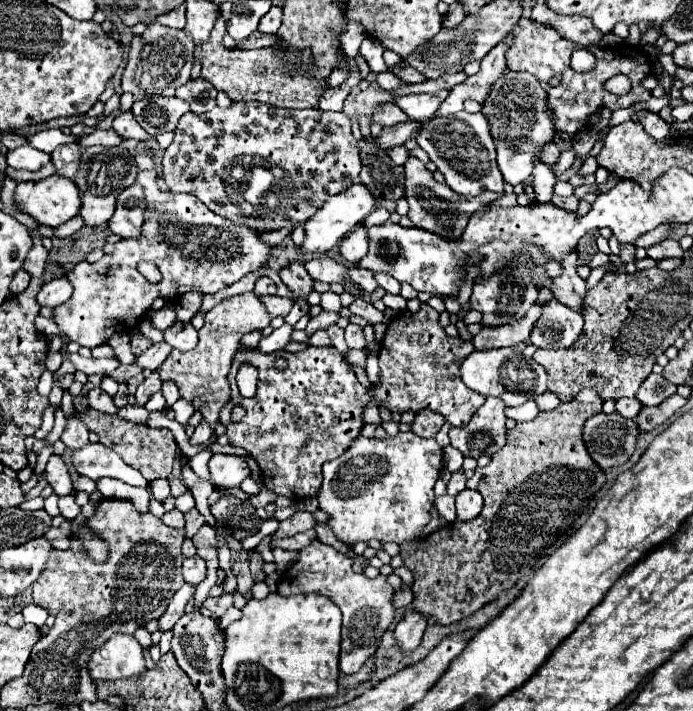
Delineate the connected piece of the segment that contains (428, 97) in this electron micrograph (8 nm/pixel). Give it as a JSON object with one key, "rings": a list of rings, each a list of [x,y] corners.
{"rings":[[[445,90],[439,92],[439,96],[437,96],[437,94],[407,94],[407,96],[395,96],[393,102],[395,102],[409,118],[425,122],[425,120],[429,120],[429,118],[435,114],[435,110],[439,108],[441,100],[445,100],[447,94],[449,94],[449,92],[445,92]]]}

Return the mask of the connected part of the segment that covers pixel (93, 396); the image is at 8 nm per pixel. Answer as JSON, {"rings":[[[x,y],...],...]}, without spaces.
{"rings":[[[93,388],[87,394],[87,400],[89,400],[89,406],[99,410],[99,412],[105,412],[105,414],[115,414],[117,412],[117,406],[113,404],[113,398],[107,392],[103,392],[101,388]]]}

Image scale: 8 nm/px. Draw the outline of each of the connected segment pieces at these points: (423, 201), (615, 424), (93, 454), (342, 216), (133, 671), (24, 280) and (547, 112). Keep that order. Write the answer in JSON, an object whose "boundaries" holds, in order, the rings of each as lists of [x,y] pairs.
{"boundaries":[[[[409,156],[409,160],[405,162],[405,200],[409,202],[409,218],[411,218],[413,226],[437,232],[445,238],[461,236],[461,232],[465,230],[465,224],[473,212],[481,210],[487,202],[493,202],[503,195],[505,195],[504,192],[483,192],[479,196],[461,196],[461,194],[453,192],[447,184],[437,182],[433,178],[433,172],[429,172],[419,158]]],[[[599,412],[585,422],[583,436],[591,458],[603,470],[607,470],[611,466],[621,466],[629,460],[637,444],[639,426],[635,420],[623,418],[617,412]]],[[[87,444],[85,448],[71,454],[71,464],[77,474],[91,480],[99,478],[117,478],[131,486],[147,486],[149,482],[141,476],[139,470],[125,464],[111,448],[103,444]]],[[[355,184],[349,186],[345,192],[333,196],[333,200],[327,200],[323,204],[323,208],[317,212],[317,216],[313,216],[313,220],[309,220],[309,224],[305,224],[305,232],[307,238],[301,244],[303,252],[307,254],[317,254],[317,252],[327,252],[331,248],[335,248],[349,232],[353,232],[353,228],[357,228],[367,214],[371,214],[375,210],[375,198],[369,192],[369,188],[365,188],[365,184]]],[[[133,634],[111,636],[91,654],[87,668],[93,680],[137,678],[147,672],[143,648]]],[[[21,268],[21,272],[17,272],[17,274],[13,276],[13,282],[11,282],[11,292],[13,292],[13,294],[21,294],[21,292],[29,286],[29,282],[31,282],[29,272],[25,272],[25,270]]],[[[507,70],[505,76],[491,86],[485,102],[481,104],[481,114],[489,122],[489,130],[497,146],[497,164],[505,182],[515,186],[527,180],[533,174],[535,164],[541,160],[541,148],[555,136],[553,110],[549,108],[547,92],[537,76]]]]}

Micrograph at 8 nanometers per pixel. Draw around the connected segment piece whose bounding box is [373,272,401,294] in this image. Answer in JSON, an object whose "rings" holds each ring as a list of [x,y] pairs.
{"rings":[[[373,272],[373,276],[375,276],[377,284],[379,284],[385,292],[391,292],[391,294],[399,292],[401,284],[399,284],[397,280],[393,280],[393,276],[389,276],[389,274],[385,274],[385,272]]]}

